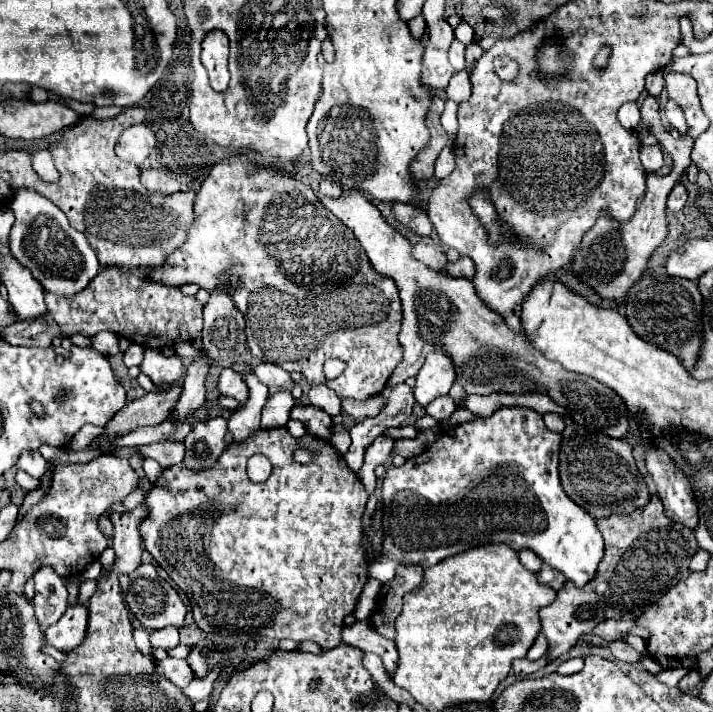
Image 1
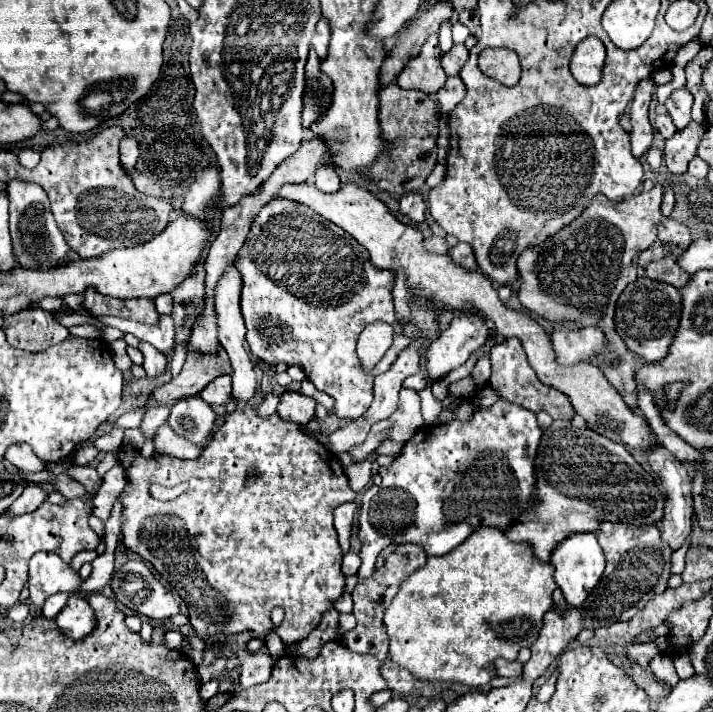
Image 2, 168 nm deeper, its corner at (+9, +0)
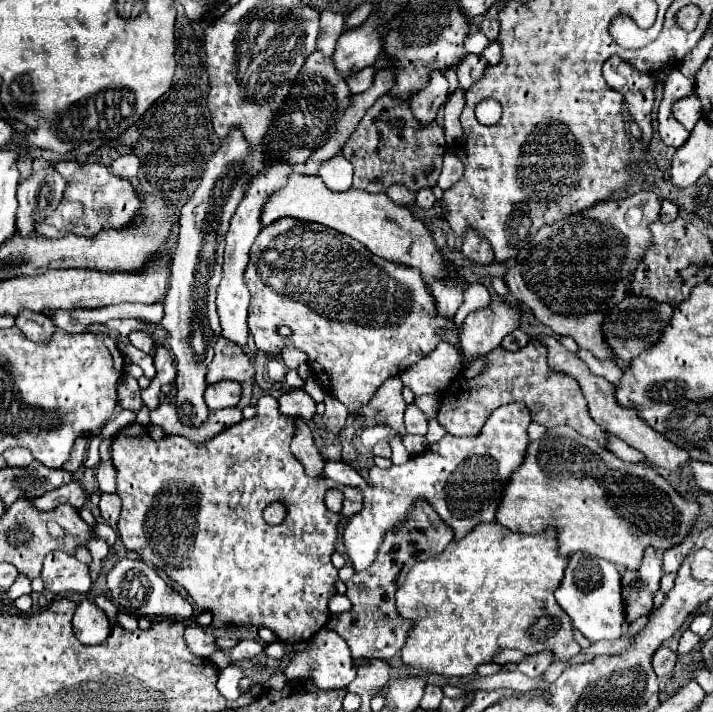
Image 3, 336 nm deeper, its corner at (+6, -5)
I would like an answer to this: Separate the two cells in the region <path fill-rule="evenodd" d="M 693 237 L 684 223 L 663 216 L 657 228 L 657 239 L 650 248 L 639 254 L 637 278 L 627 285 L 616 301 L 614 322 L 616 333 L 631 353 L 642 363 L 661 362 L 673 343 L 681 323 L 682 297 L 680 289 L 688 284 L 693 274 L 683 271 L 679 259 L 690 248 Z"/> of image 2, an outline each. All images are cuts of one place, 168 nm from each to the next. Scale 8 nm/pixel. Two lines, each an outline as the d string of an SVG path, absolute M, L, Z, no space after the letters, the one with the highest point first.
M663 216L658 223L654 244L638 256L637 278L663 281L680 290L693 277L679 266L680 257L691 243L693 237L684 223L671 219L671 216Z
M636 278L634 283L627 285L616 301L614 322L616 333L631 353L642 363L661 362L673 343L681 323L682 297L680 290L669 283L650 278Z

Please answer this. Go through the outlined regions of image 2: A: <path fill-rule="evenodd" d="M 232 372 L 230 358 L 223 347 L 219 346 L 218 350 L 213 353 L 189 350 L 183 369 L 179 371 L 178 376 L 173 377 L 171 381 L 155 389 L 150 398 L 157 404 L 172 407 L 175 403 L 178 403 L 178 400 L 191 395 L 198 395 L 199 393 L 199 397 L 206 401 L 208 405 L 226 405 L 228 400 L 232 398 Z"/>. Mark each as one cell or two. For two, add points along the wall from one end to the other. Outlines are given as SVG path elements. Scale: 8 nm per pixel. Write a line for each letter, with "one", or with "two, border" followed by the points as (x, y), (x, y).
A: two, border (230, 376), (227, 374), (217, 376), (200, 393)

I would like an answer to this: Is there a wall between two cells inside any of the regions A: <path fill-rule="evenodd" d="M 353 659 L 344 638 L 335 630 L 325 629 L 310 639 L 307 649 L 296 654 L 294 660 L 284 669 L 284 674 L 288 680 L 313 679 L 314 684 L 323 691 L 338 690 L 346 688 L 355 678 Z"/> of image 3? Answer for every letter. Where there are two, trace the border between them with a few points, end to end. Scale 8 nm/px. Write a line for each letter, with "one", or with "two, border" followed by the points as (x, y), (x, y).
A: one

